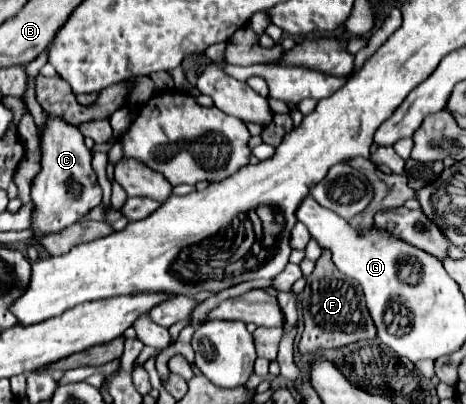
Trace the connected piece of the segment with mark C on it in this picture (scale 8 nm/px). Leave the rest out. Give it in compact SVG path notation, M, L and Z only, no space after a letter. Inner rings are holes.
M47 115L41 127L41 171L31 183L31 201L35 205L35 219L31 219L29 229L35 241L73 225L101 203L101 187L91 167L91 151L85 147L79 127L63 123L59 115ZM55 181L61 191L55 191Z

